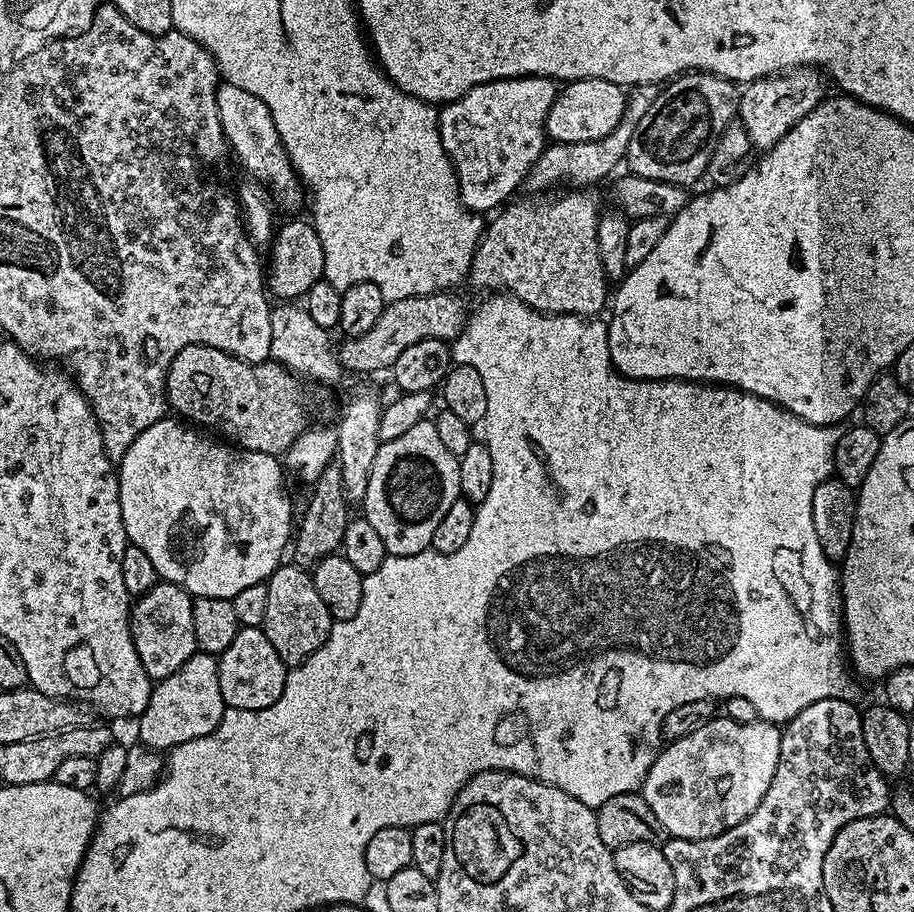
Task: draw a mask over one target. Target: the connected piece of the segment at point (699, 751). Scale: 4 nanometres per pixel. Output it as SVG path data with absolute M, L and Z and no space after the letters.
M712 720L678 737L669 748L668 745L661 747L660 755L644 779L642 795L669 837L677 840L709 840L741 824L760 805L766 790L770 790L770 782L778 766L782 732L775 724L755 723Z

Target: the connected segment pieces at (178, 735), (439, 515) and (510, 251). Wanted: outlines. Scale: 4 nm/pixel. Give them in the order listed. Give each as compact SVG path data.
M197 651L196 655L191 656L177 672L170 674L153 687L150 702L138 718L139 743L153 749L171 750L182 742L202 738L219 726L225 707L222 690L218 686L217 657Z
M431 419L419 420L406 434L381 443L373 466L366 472L363 519L378 530L382 546L389 556L413 556L431 549L434 529L460 495L457 456L446 450L438 439Z
M592 190L574 191L578 192L568 192L557 200L544 200L541 204L531 204L528 200L509 203L507 207L516 212L516 228L504 228L508 240L504 240L496 254L505 263L502 281L515 299L545 314L592 318L603 308L605 311L610 300L610 281L598 250L598 222L602 207Z

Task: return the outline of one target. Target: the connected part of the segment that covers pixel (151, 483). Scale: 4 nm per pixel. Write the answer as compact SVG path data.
M161 418L154 426L142 430L118 462L122 522L129 541L146 550L154 564L272 564L280 567L285 559L284 547L287 544L289 547L294 536L292 500L284 489L286 472L281 461L270 454L199 436L195 427L179 419L168 419Z

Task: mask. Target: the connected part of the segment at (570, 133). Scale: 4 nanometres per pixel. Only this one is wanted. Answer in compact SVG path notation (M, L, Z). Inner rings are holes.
M598 78L565 83L557 93L549 116L548 132L551 139L561 144L581 144L606 138L624 122L624 92L625 89L621 85Z

